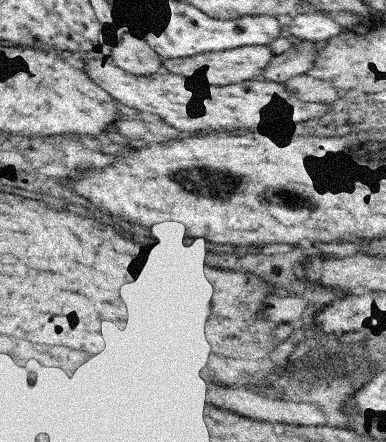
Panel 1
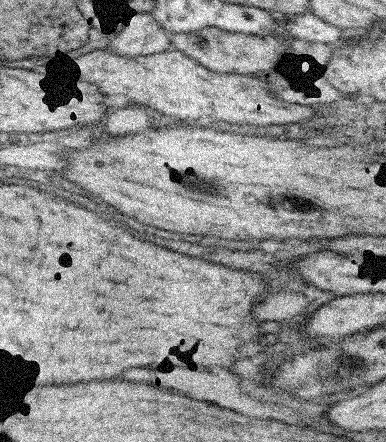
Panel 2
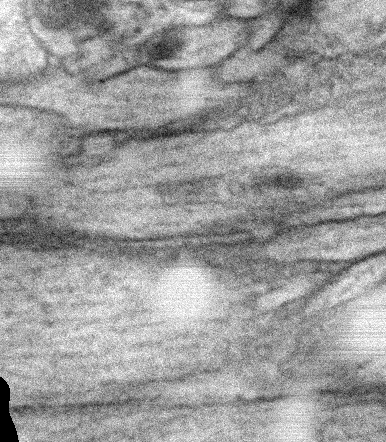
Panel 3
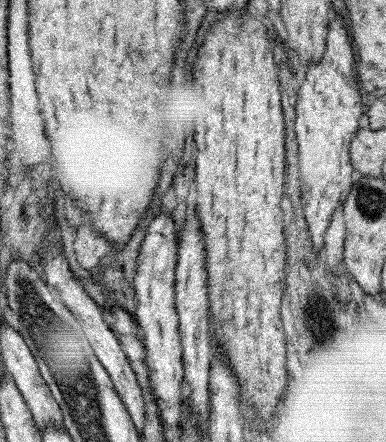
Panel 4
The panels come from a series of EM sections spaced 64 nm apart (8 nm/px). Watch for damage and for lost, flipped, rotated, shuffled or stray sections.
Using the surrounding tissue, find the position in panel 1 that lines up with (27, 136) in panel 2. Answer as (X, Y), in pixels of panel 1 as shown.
(19, 134)

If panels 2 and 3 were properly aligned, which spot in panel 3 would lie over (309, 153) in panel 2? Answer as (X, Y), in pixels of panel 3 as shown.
(277, 126)

